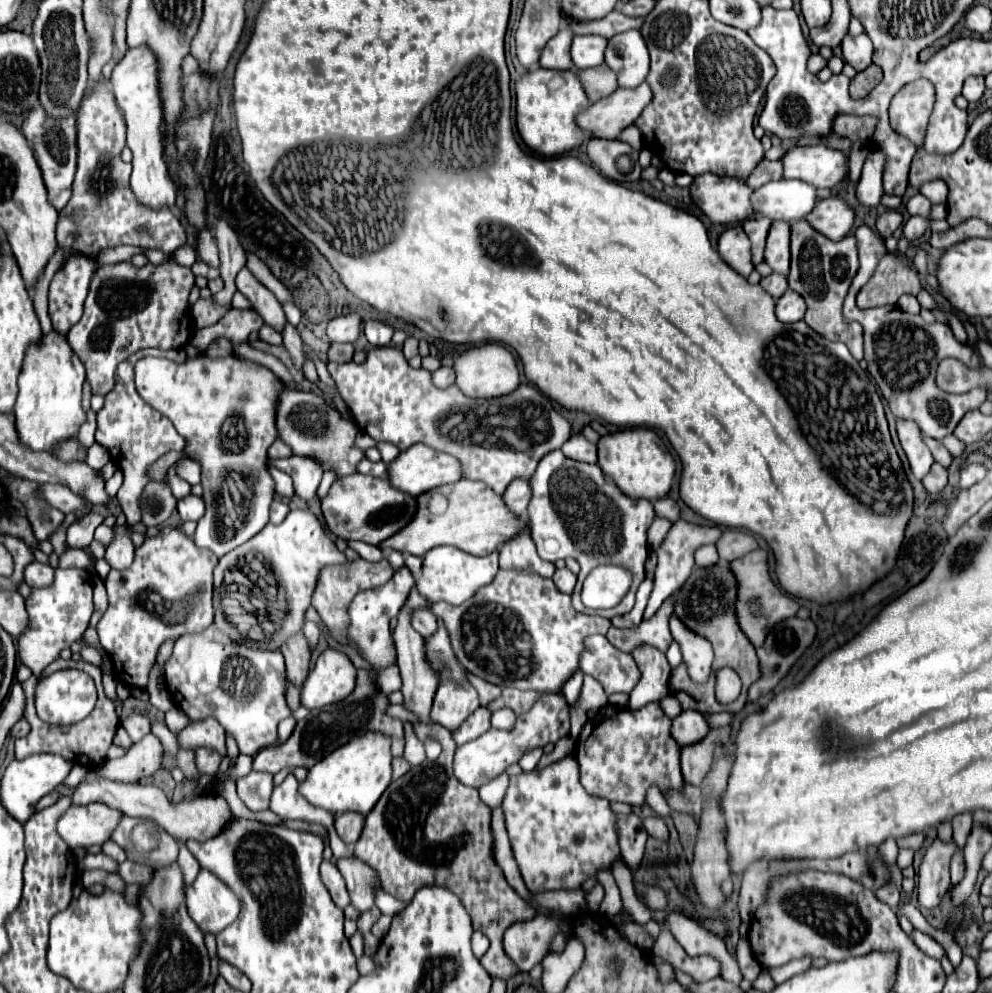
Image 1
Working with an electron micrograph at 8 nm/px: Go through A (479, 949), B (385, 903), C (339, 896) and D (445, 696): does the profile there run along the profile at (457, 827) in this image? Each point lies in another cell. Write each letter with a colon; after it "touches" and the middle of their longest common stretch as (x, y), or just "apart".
A: touches (486, 938)
B: touches (393, 895)
C: apart
D: touches (441, 725)

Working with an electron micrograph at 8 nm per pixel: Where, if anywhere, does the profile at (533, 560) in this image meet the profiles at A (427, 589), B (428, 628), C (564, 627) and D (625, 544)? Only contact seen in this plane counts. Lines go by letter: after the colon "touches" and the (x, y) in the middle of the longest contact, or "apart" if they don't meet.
A: touches (498, 558)
B: apart
C: touches (528, 570)
D: touches (536, 547)

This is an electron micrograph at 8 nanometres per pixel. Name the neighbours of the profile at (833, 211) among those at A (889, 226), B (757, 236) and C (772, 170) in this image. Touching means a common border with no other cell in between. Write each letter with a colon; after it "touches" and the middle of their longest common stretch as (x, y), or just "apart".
A: apart
B: apart
C: apart

